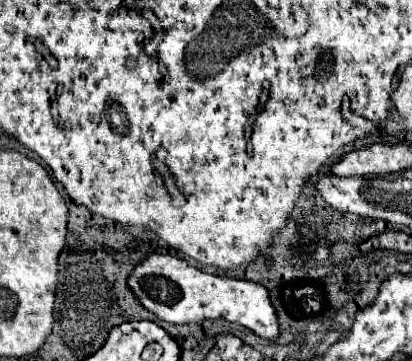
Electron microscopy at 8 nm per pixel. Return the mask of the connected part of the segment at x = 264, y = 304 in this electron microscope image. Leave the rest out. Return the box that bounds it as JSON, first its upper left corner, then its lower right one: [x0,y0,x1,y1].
[129,253,279,341]

